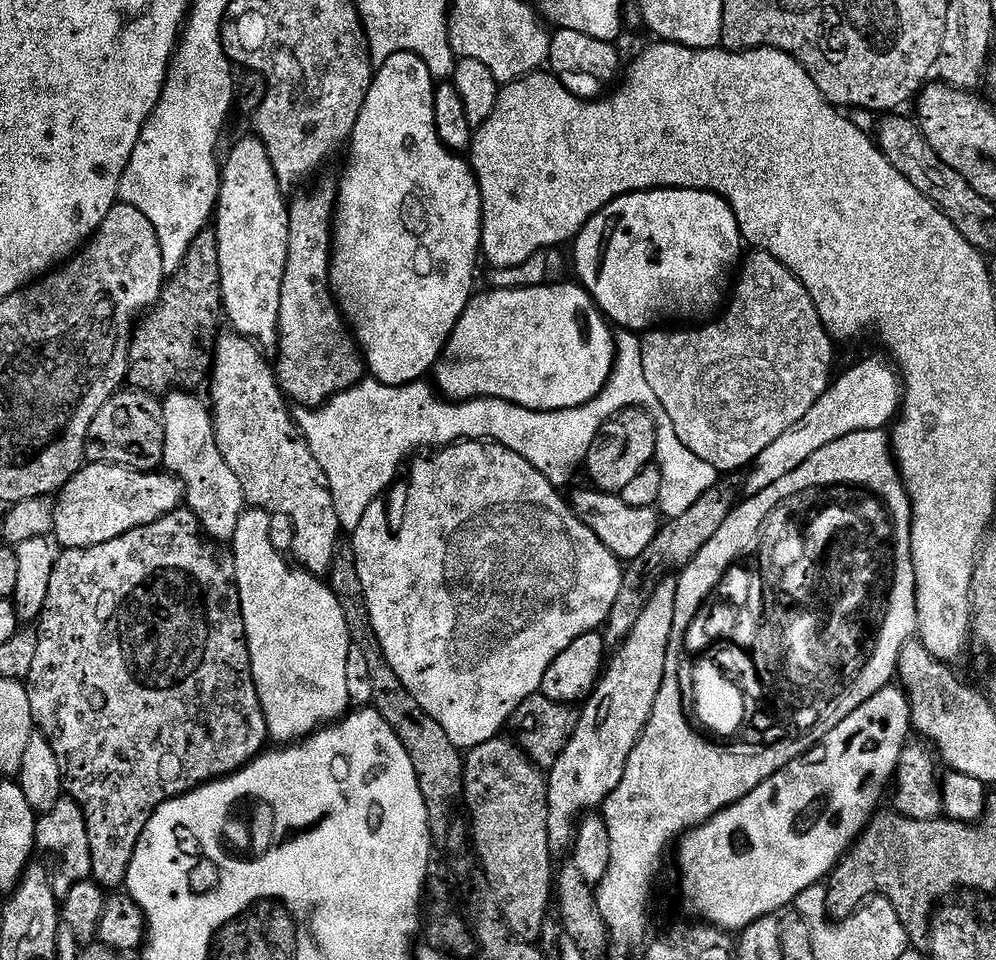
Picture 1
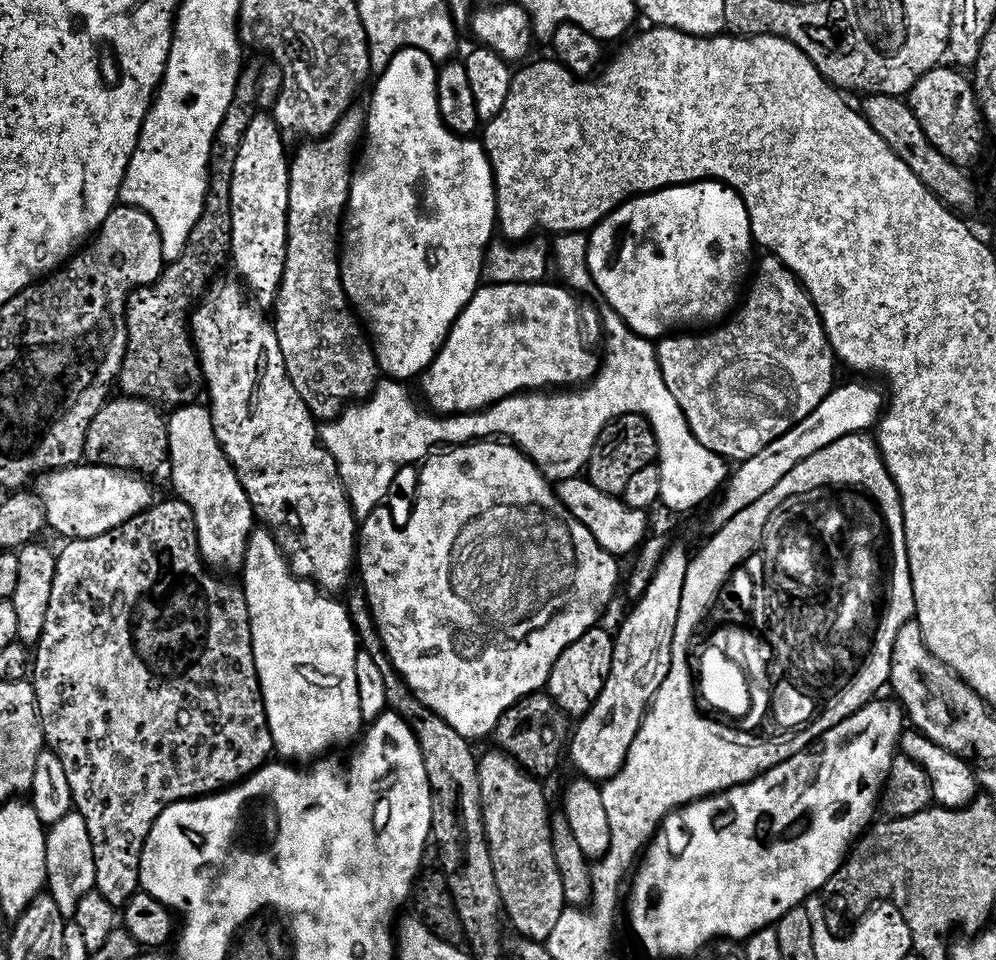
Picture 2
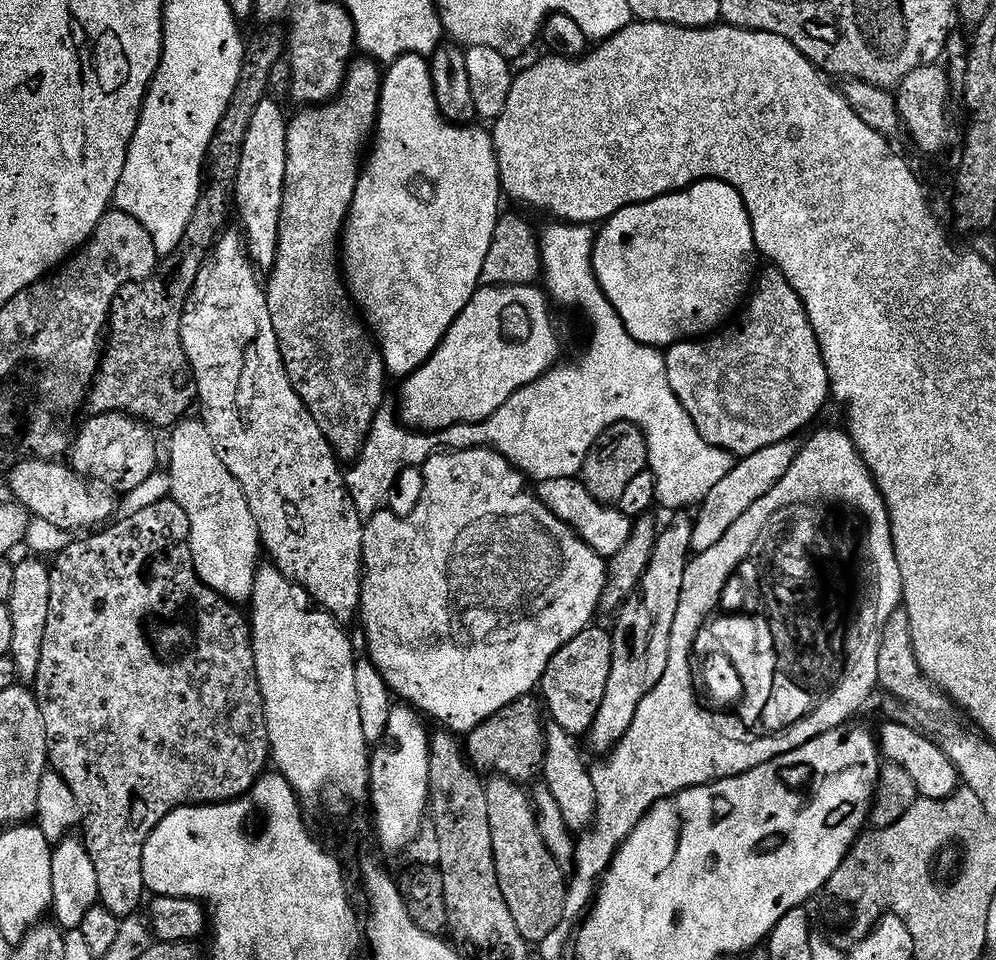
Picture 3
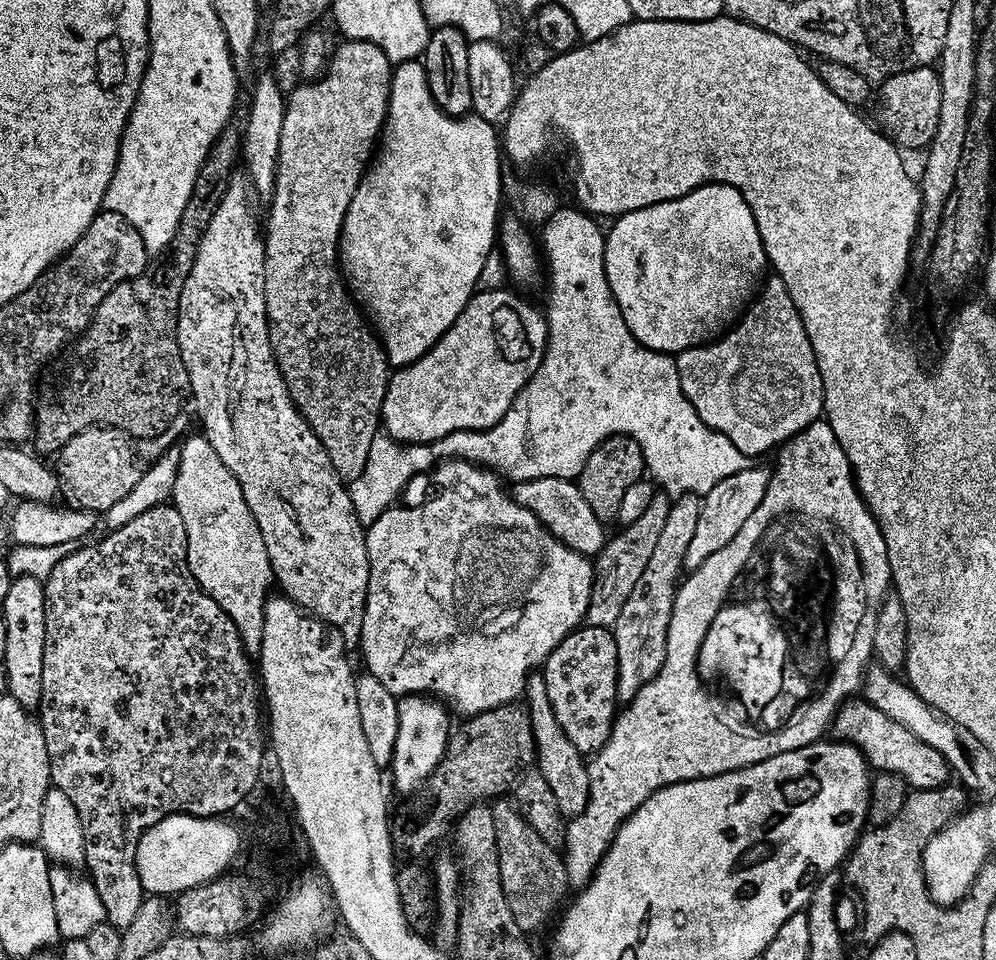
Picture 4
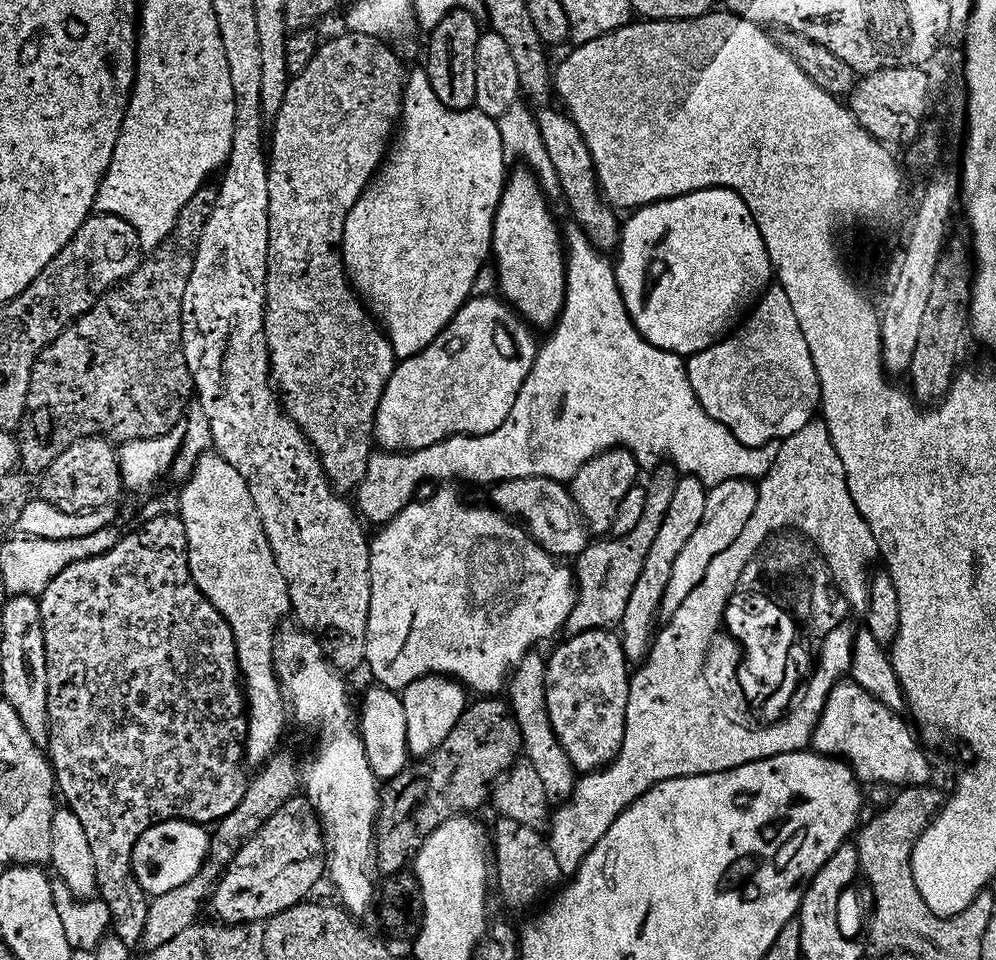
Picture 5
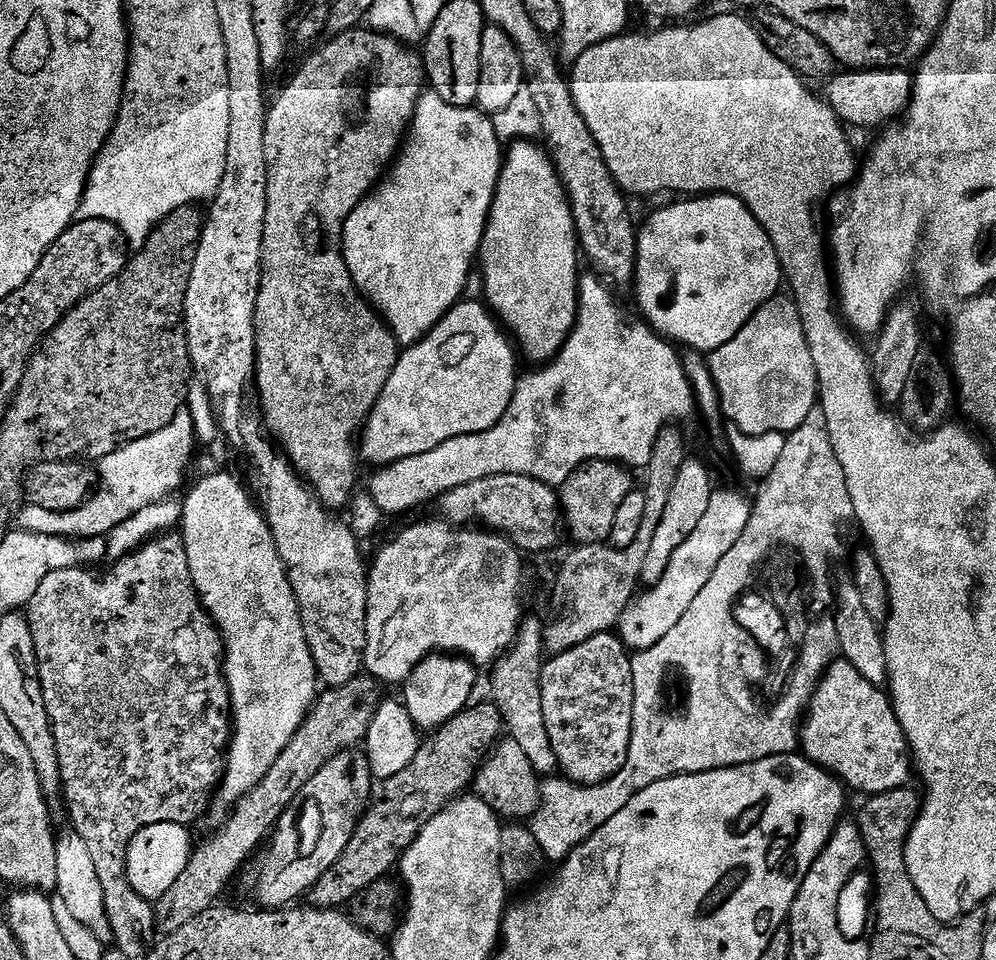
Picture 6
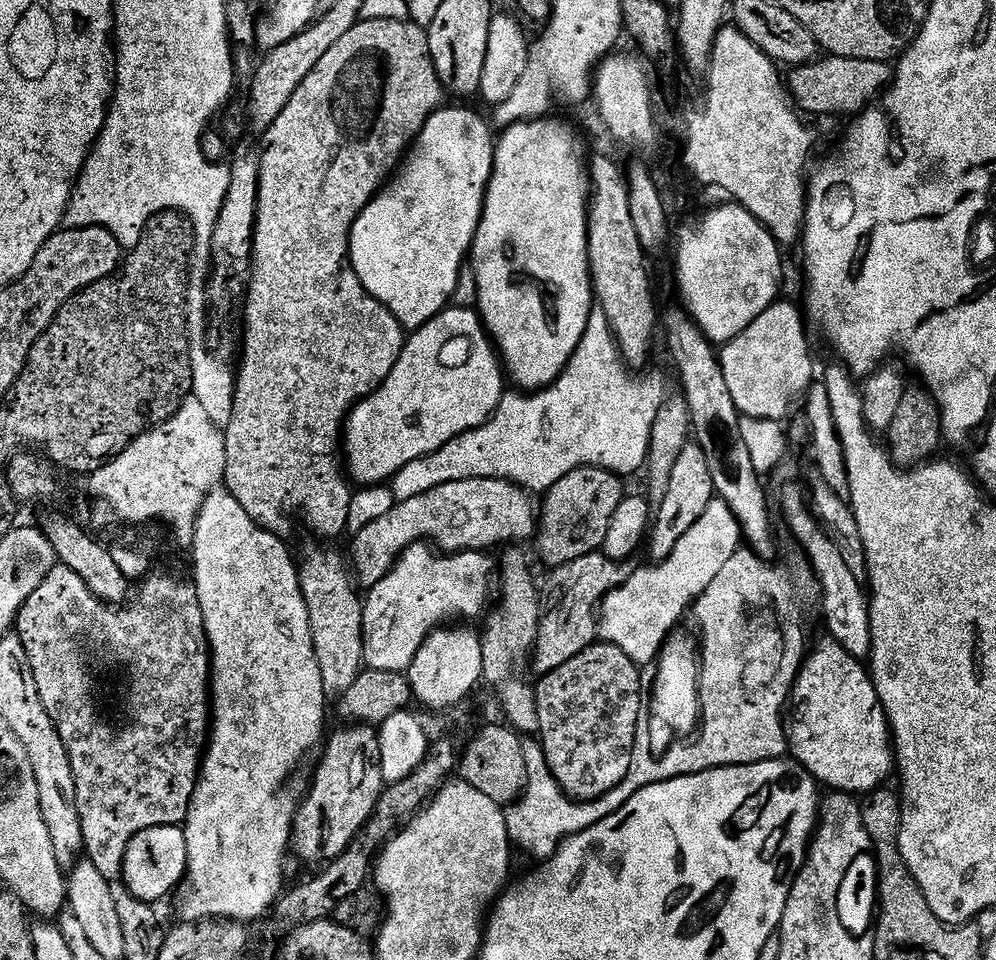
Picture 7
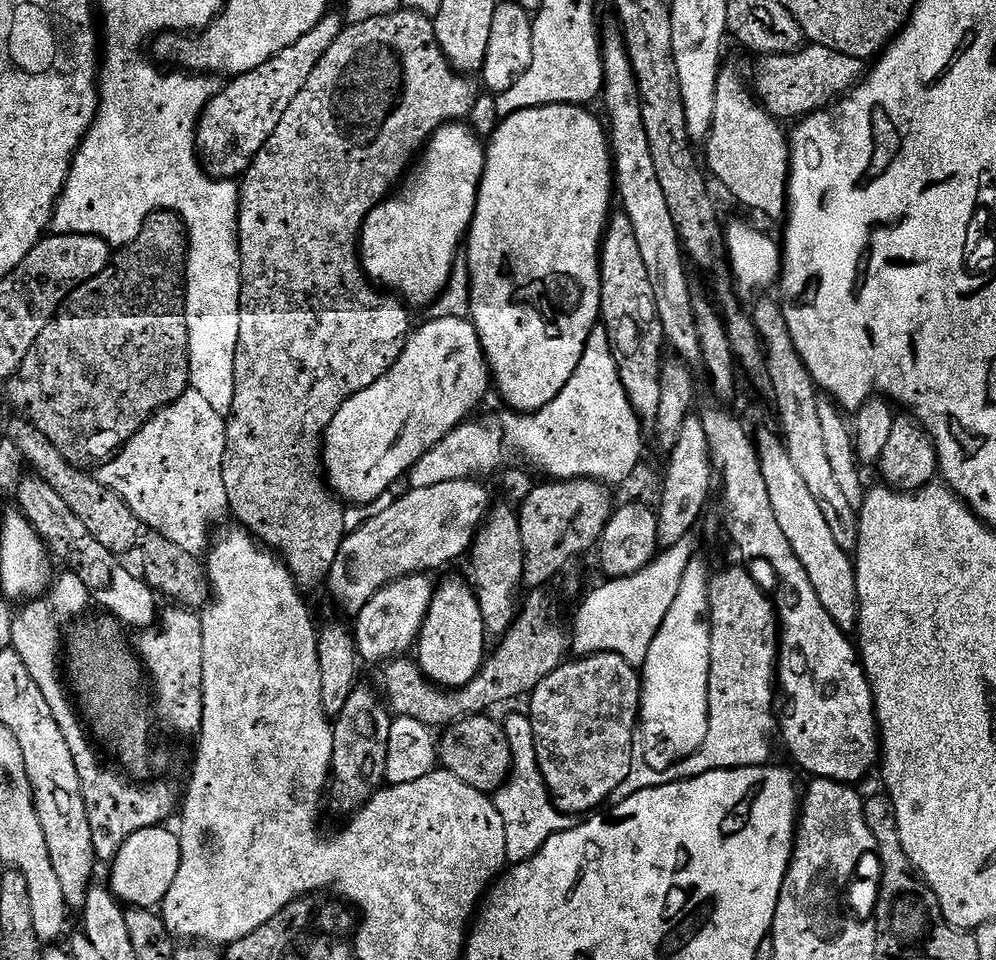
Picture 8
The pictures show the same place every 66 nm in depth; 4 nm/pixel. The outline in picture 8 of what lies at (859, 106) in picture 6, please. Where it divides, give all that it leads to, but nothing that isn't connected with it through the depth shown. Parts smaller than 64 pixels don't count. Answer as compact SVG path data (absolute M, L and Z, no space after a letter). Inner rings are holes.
M813 43L797 49L796 52L765 55L760 62L761 64L756 68L755 95L761 105L781 122L787 122L787 120L796 122L835 104L837 100L847 96L857 84L861 83L866 75L865 61L850 54L842 54L838 50L830 50L830 46Z

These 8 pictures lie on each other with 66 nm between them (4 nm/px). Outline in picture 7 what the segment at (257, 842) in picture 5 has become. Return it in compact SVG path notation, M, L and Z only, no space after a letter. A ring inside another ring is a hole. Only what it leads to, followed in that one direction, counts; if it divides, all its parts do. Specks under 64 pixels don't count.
M344 726L341 732L336 732L327 739L328 749L324 752L324 757L320 760L320 765L316 768L316 777L312 780L312 789L308 792L308 797L299 801L294 823L292 825L291 847L304 860L309 860L316 866L324 866L344 852L357 836L364 831L364 827L372 819L374 810L378 806L380 796L386 787L382 766L380 765L380 733L372 726Z

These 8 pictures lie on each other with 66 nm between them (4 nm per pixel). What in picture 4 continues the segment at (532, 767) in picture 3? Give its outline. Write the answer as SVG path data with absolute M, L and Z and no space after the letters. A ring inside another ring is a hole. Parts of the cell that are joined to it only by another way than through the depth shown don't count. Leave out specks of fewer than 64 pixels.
M519 703L503 704L486 714L467 717L461 724L464 725L457 732L455 729L449 735L448 753L426 785L432 799L432 813L421 824L408 820L401 828L395 829L395 847L409 852L412 855L409 857L420 858L431 844L443 838L448 824L449 828L455 825L472 807L500 798L495 796L502 795L508 787L511 789L535 761L532 718Z

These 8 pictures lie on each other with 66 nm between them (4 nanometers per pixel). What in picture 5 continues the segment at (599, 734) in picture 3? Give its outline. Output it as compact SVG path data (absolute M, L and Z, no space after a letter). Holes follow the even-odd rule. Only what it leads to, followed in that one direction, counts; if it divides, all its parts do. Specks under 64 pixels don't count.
M684 476L677 479L674 499L670 505L670 514L666 514L666 522L662 522L662 530L650 554L646 558L646 567L642 569L642 578L634 585L634 594L630 594L630 606L626 606L624 623L622 625L622 639L624 654L630 662L647 660L654 643L654 633L657 631L656 616L661 615L660 607L666 594L666 586L670 586L670 574L674 574L674 562L678 554L690 538L694 538L698 526L702 526L702 518L706 518L706 498L709 489L695 476Z

